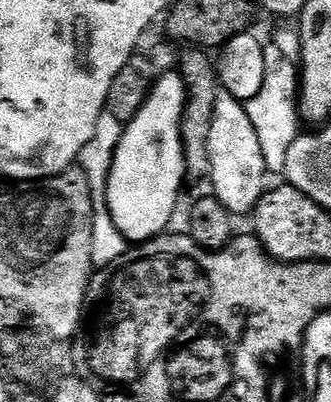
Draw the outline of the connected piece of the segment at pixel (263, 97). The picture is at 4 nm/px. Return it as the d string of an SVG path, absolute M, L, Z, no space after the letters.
M298 30L279 31L275 43L268 42L265 53L265 79L257 97L245 103L249 121L257 129L257 139L261 141L261 151L265 153L265 165L272 176L282 176L287 170L289 147L301 134L301 116L299 114L299 85L301 71L296 60L300 58Z

